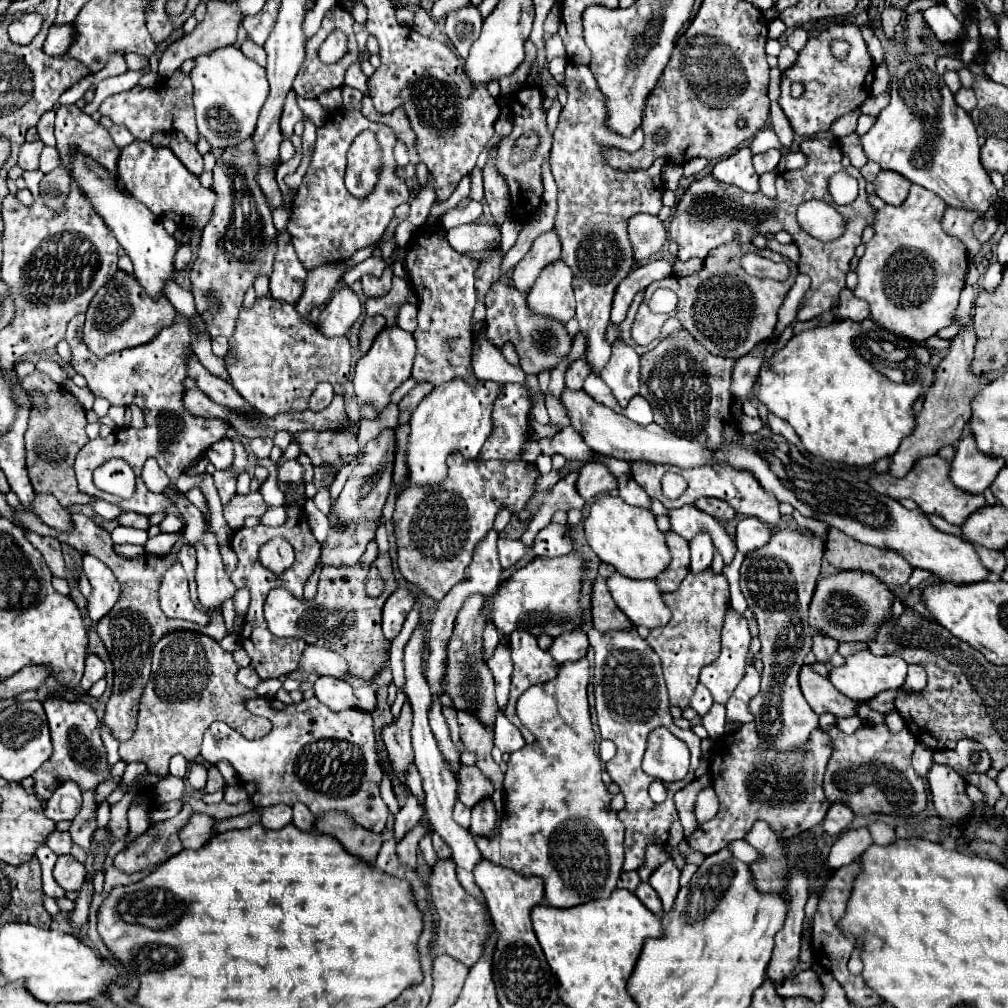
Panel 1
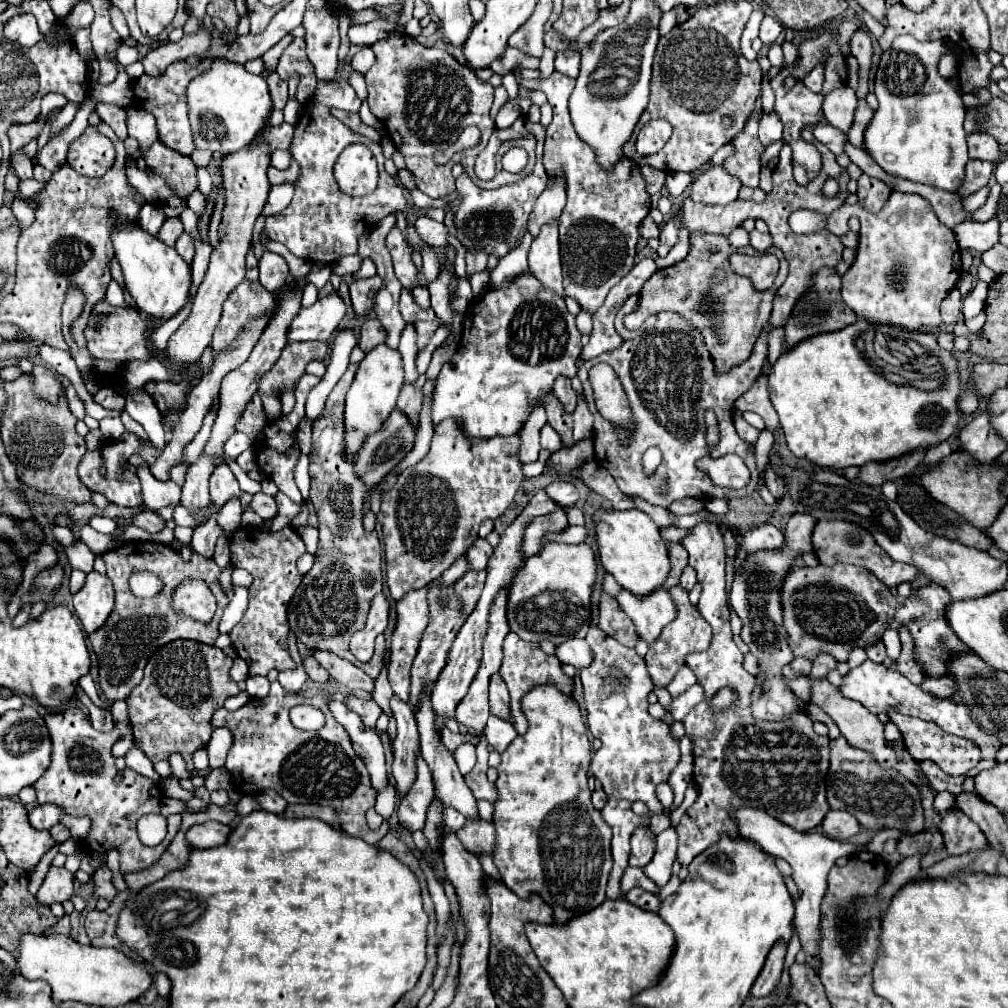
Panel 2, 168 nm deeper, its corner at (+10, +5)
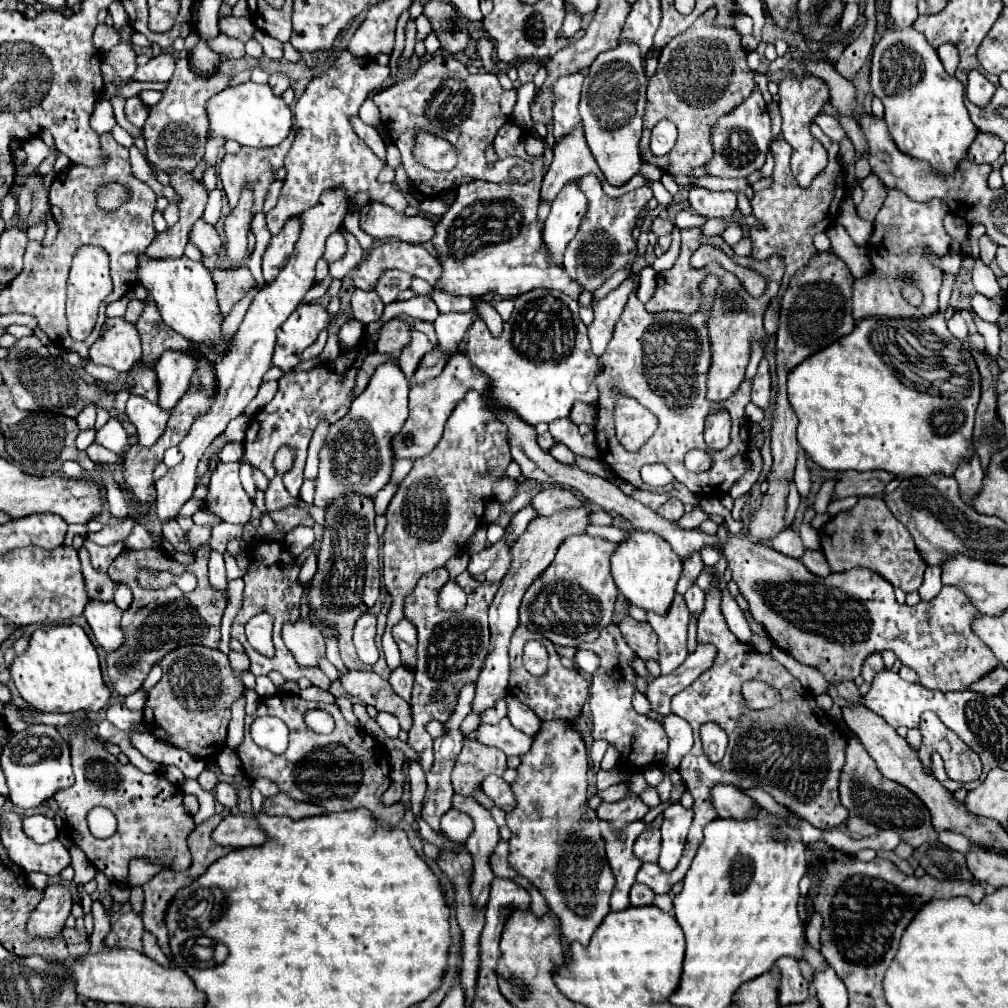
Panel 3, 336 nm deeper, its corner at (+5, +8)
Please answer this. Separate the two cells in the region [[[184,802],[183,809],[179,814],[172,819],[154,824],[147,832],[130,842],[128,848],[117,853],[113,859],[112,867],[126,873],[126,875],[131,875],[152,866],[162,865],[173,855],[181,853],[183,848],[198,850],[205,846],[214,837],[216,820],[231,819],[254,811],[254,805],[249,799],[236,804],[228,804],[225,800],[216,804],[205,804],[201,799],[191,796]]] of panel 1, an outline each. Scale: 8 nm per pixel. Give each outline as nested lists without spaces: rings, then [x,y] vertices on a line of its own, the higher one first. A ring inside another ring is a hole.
[[[191,796],[184,802],[183,809],[181,809],[179,814],[172,819],[166,819],[166,821],[154,824],[147,832],[141,836],[137,836],[134,841],[130,842],[128,848],[124,848],[121,853],[117,853],[113,859],[112,867],[118,869],[118,871],[122,871],[122,873],[126,873],[126,875],[131,875],[144,869],[149,869],[152,866],[162,865],[162,863],[165,863],[173,855],[178,855],[178,853],[183,851],[179,832],[195,813],[209,815],[215,818],[215,820],[225,820],[254,811],[254,805],[249,799],[236,804],[228,804],[225,800],[216,804],[205,804],[201,799]]]
[[[195,813],[182,827],[179,837],[183,848],[198,850],[214,837],[216,820],[206,814]]]

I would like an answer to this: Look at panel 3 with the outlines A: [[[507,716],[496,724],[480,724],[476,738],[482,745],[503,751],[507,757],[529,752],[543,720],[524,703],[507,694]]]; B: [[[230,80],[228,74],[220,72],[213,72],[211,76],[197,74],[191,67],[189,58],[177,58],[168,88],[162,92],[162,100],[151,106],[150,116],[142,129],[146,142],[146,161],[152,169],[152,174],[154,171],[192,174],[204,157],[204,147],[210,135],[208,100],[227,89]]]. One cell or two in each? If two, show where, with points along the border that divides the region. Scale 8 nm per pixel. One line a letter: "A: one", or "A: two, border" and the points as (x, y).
A: two, border (507, 716), (518, 729), (532, 737)
B: one

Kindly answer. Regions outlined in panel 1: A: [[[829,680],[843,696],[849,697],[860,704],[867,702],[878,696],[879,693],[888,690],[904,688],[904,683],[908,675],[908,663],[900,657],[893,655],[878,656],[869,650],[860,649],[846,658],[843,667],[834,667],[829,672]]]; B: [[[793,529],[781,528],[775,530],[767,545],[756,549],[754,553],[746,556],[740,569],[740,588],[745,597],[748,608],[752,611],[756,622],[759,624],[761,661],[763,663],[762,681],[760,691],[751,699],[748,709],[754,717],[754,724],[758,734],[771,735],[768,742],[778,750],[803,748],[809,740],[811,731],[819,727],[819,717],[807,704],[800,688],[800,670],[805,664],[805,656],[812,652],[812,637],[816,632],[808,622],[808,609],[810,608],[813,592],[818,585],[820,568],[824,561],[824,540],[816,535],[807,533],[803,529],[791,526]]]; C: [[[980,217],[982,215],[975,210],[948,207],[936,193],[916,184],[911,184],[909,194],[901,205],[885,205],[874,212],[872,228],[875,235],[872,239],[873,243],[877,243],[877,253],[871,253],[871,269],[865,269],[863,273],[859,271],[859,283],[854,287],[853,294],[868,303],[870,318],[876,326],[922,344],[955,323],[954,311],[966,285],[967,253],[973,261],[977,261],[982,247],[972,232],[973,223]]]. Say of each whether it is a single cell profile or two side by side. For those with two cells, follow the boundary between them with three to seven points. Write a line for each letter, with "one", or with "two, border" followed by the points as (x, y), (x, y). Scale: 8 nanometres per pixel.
A: one
B: one
C: two, border (948, 208), (942, 214), (941, 226), (949, 234), (958, 238), (968, 252)

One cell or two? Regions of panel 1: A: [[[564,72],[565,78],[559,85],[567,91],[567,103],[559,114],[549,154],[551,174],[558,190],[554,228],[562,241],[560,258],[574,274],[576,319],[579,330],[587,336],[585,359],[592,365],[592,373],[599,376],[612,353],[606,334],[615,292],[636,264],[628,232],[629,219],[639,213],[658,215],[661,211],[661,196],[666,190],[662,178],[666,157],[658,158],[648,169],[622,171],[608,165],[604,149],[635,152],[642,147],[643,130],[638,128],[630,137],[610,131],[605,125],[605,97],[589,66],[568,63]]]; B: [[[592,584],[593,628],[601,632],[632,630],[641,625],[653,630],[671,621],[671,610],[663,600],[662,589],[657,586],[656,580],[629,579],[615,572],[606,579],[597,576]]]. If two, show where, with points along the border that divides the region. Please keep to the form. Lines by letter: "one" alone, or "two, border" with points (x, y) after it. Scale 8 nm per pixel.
A: one
B: two, border (607, 578), (606, 587), (612, 600), (636, 626)

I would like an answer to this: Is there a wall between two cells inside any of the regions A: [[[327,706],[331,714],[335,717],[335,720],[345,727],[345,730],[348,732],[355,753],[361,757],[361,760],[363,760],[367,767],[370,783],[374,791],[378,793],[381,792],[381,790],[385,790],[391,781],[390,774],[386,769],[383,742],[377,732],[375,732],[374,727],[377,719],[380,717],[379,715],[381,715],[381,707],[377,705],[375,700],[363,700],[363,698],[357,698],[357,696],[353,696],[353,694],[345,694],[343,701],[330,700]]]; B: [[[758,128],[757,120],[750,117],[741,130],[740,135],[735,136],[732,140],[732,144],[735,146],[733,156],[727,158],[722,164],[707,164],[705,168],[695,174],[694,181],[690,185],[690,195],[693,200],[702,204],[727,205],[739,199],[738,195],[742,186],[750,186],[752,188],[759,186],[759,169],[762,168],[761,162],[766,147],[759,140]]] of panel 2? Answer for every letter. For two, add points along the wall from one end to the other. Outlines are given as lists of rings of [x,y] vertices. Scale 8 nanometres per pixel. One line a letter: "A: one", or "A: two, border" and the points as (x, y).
A: two, border (341, 701), (367, 726), (373, 727)
B: two, border (724, 163), (724, 167), (743, 185)

